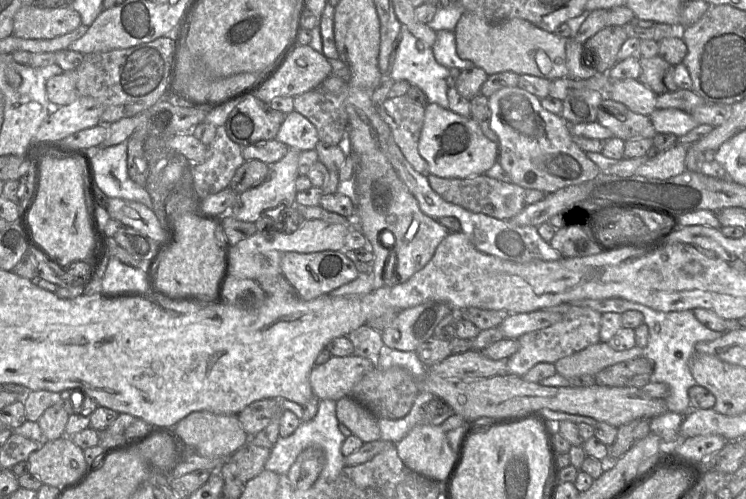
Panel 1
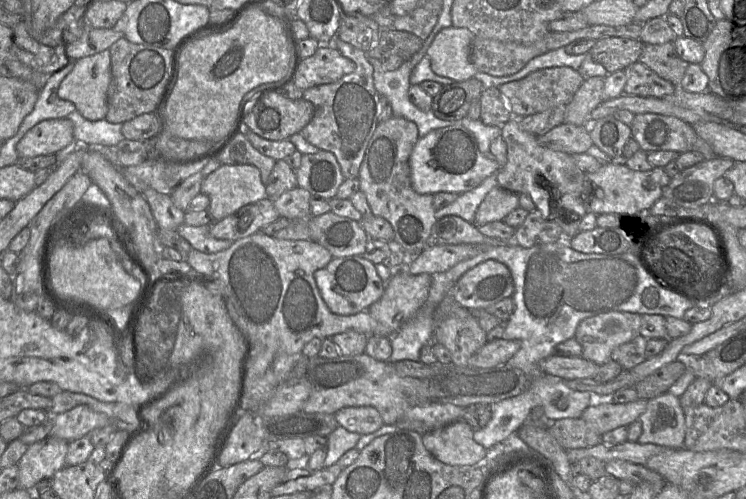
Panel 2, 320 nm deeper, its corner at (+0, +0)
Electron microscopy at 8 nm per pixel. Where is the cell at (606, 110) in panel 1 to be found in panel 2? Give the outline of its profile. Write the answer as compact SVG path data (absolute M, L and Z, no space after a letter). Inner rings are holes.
M655 113L636 114L630 125L631 137L646 153L652 151L696 151L705 159L718 157L712 147L700 138L692 125L673 116Z

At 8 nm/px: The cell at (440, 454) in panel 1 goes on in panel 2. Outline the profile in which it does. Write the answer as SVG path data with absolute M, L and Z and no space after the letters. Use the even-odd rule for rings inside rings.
M459 420L422 434L425 448L439 461L453 466L476 466L484 462L486 451L473 438L474 429Z

